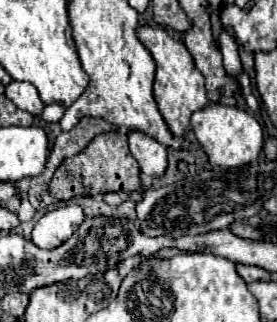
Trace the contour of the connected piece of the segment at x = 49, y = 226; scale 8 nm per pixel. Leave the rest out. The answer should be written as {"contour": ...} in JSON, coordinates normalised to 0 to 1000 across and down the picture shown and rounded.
{"contour":[[[274,634],[202,646],[202,652],[159,665],[123,696],[116,752],[137,770],[173,770],[173,776],[195,764],[217,764],[296,696],[296,683],[303,683],[303,658]]]}

